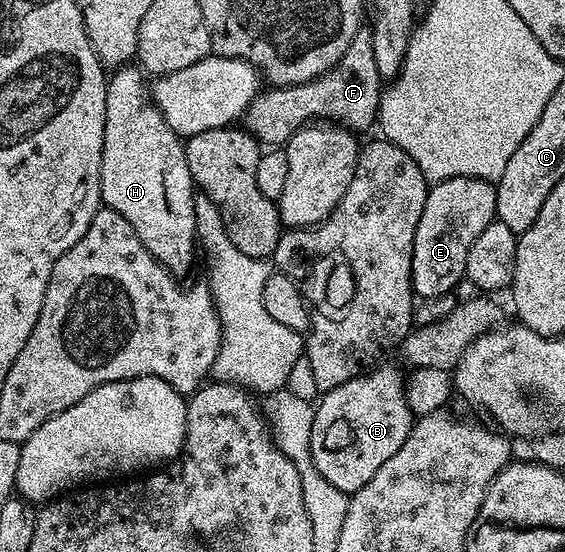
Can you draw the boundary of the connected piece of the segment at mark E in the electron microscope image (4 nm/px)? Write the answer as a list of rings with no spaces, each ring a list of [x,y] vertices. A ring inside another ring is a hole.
[[[453,177],[440,183],[430,184],[425,197],[425,209],[421,209],[421,221],[417,221],[417,237],[413,237],[413,269],[411,290],[420,300],[439,299],[447,295],[459,282],[464,282],[467,273],[469,249],[485,225],[496,222],[495,183],[473,177]]]

